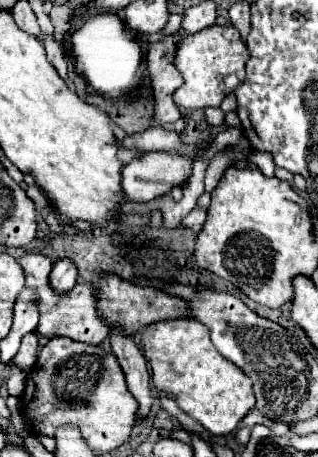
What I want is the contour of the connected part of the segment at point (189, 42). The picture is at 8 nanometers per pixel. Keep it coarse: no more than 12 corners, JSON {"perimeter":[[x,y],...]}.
{"perimeter":[[232,25],[184,35],[178,109],[220,107],[250,53]]}

